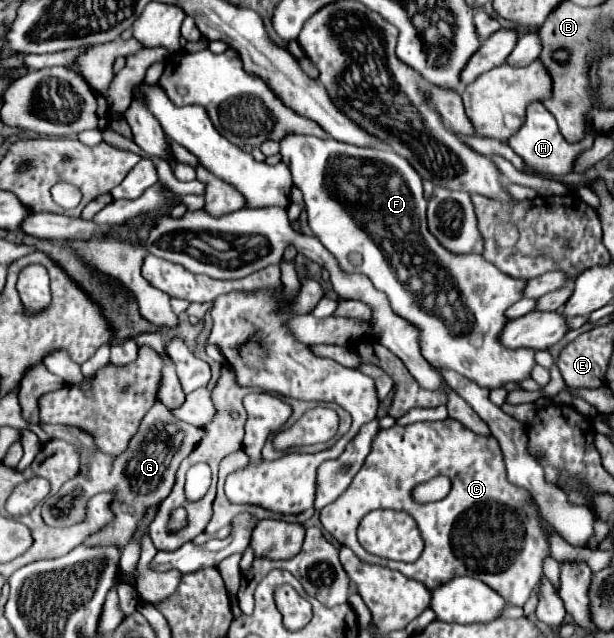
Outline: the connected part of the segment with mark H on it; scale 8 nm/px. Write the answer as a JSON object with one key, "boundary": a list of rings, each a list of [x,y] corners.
{"boundary":[[[532,103],[528,105],[526,111],[526,121],[520,127],[520,131],[516,135],[512,135],[508,139],[508,145],[514,149],[514,153],[518,153],[536,173],[546,175],[546,177],[560,177],[560,175],[568,175],[572,173],[572,163],[576,161],[576,157],[580,155],[580,151],[586,151],[592,147],[594,137],[584,137],[578,143],[568,143],[560,131],[554,115],[542,105],[542,103]]]}

